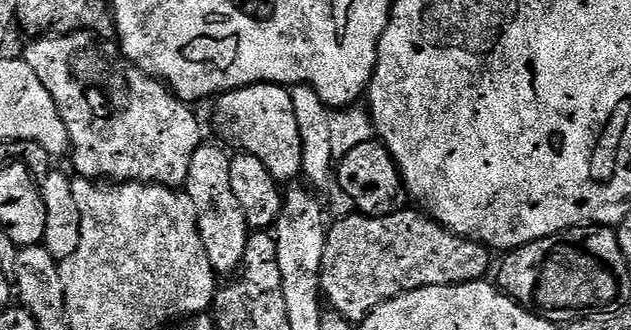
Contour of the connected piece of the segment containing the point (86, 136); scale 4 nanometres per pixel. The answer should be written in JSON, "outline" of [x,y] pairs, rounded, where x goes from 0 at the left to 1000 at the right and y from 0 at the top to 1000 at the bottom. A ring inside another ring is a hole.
{"outline":[[[144,97],[70,103],[48,127],[40,179],[82,288],[100,364],[120,536],[152,552],[238,552],[274,573],[295,561],[300,491],[325,424],[301,312],[228,230],[197,176],[187,130],[160,127]]]}

